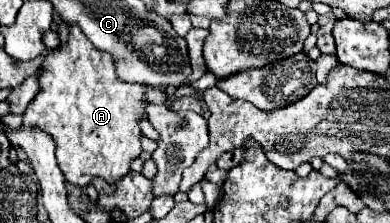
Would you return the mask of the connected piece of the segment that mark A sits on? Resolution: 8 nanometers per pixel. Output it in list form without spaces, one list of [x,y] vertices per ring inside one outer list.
[[[69,25],[69,41],[65,47],[55,51],[47,57],[43,63],[43,75],[39,77],[41,91],[29,103],[23,115],[23,125],[31,127],[37,125],[43,131],[47,131],[55,143],[57,143],[57,161],[59,167],[69,183],[79,185],[85,189],[93,177],[103,177],[105,181],[113,183],[129,173],[131,159],[139,157],[141,143],[139,143],[139,117],[145,113],[143,101],[145,101],[145,85],[137,83],[125,83],[117,77],[111,55],[105,55],[103,51],[97,51],[89,39],[81,33],[79,27]]]

